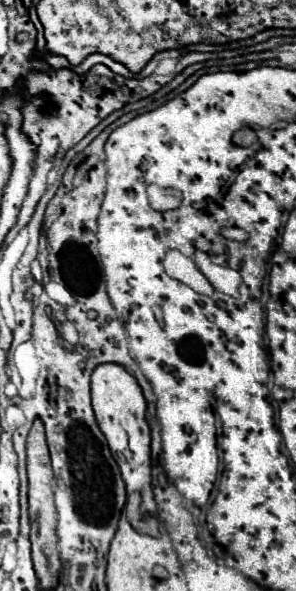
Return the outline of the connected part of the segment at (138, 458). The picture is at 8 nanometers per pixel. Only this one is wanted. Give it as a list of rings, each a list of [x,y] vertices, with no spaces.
[[[102,363],[91,375],[91,401],[98,427],[106,435],[114,457],[124,457],[119,464],[128,491],[140,491],[142,509],[156,513],[152,493],[151,431],[146,421],[146,399],[138,381],[118,363]]]

